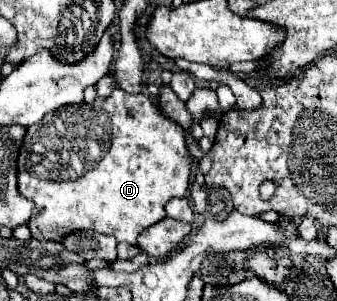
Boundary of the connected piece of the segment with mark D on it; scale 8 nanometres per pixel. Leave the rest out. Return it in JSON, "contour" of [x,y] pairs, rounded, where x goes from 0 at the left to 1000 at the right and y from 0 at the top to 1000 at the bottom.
{"contour":[[[341,296],[341,309],[329,309],[312,329],[288,322],[276,342],[240,336],[228,349],[187,349],[187,355],[163,362],[163,375],[139,375],[139,389],[128,389],[128,402],[80,422],[74,455],[68,455],[68,482],[62,482],[56,522],[50,522],[50,628],[68,654],[80,654],[104,674],[104,708],[92,714],[86,761],[92,761],[92,781],[116,801],[181,801],[193,781],[223,774],[223,767],[282,767],[282,774],[341,787],[347,807],[407,814],[412,774],[424,761],[472,741],[490,721],[490,674],[513,654],[549,654],[555,621],[561,621],[561,581],[567,581],[567,522],[549,488],[543,422],[531,409],[519,409],[513,395],[490,389],[478,375],[472,349],[448,322],[436,322],[424,309],[383,316],[365,296]]]}

